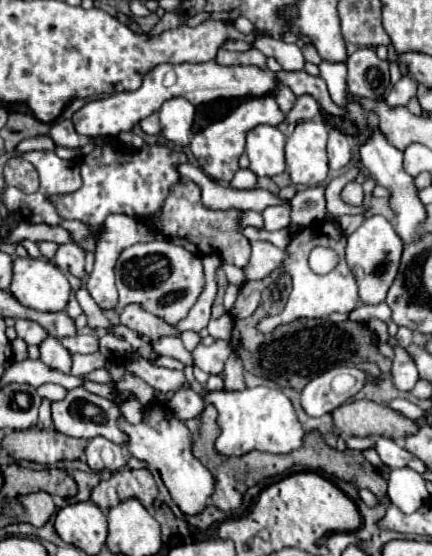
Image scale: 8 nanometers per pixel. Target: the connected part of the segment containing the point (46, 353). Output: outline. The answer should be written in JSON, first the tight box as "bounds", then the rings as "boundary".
{"bounds":[39,337,71,375],"boundary":[[[47,337],[39,345],[39,349],[41,349],[41,361],[47,363],[47,367],[71,375],[71,353],[59,343],[59,339]]]}

